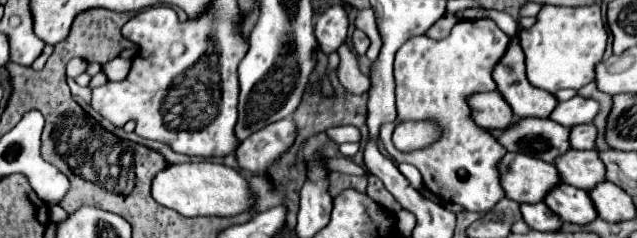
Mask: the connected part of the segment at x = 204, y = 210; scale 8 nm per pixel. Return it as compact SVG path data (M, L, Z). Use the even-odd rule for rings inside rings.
M213 161L177 163L159 171L159 175L153 179L153 199L159 205L173 209L185 217L229 217L243 211L251 211L253 205L253 199L249 199L247 195L247 179L239 171Z

